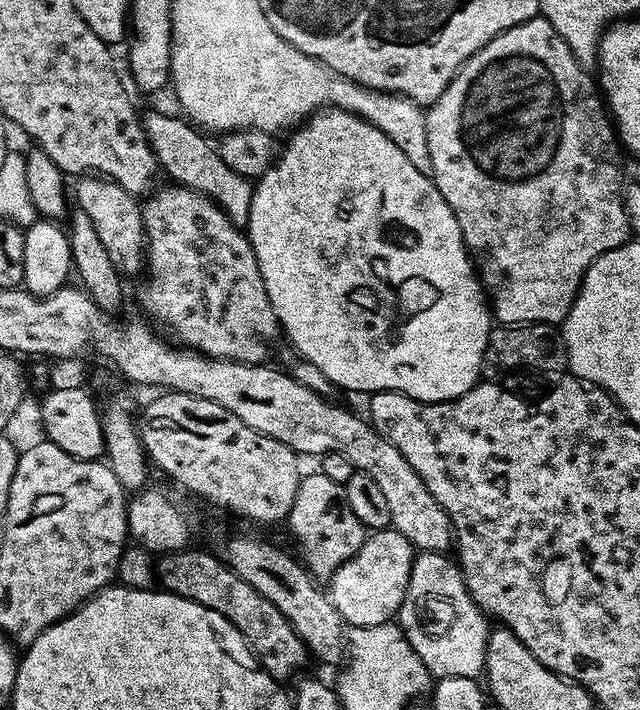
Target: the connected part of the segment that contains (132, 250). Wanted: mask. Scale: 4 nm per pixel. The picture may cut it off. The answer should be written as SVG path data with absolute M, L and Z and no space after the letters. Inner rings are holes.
M85 174L75 181L74 200L86 215L94 230L110 254L110 262L120 271L121 277L129 278L146 264L146 241L144 239L144 214L137 197L131 196L122 186L99 174Z

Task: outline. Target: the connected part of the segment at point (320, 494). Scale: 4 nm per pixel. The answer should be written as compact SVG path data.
M312 470L309 476L307 473L301 479L286 527L296 539L295 551L299 559L316 578L331 578L338 566L342 566L342 562L349 560L360 549L366 535L364 524L354 518L354 510L350 510L350 502L346 502L344 485L330 482L330 478L318 470Z

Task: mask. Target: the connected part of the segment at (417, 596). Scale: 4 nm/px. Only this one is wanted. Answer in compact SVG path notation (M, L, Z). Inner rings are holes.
M416 552L398 623L414 654L422 658L433 677L476 678L484 672L490 621L470 598L460 565L451 555Z

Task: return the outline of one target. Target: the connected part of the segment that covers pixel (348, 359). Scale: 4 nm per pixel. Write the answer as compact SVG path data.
M325 106L312 113L307 120L303 121L291 133L292 136L279 149L278 155L270 168L267 168L262 175L255 181L252 189L252 201L250 202L250 214L246 231L248 233L248 241L252 244L254 256L258 258L258 270L262 274L262 282L266 286L266 294L270 298L270 306L274 306L274 314L280 322L283 335L288 336L288 340L301 352L303 359L309 364L318 366L318 370L322 370L322 374L337 389L345 388L348 392L364 392L363 394L371 394L374 392L401 392L415 400L421 400L427 404L437 404L439 400L457 400L462 394L466 394L466 390L470 390L481 379L482 369L484 366L484 351L486 350L486 342L489 334L492 333L494 327L493 317L490 315L490 304L486 299L486 293L478 279L477 273L474 271L474 265L469 257L467 248L464 247L464 239L460 233L458 222L454 218L454 214L450 210L450 206L446 202L446 198L442 198L442 194L437 190L436 183L432 181L431 175L414 167L414 162L410 162L410 158L406 158L406 154L402 154L402 150L398 150L398 146L394 146L394 142L386 134L382 134L382 130L378 126L372 124L368 120L356 116L353 112L347 112L345 108L333 108Z

